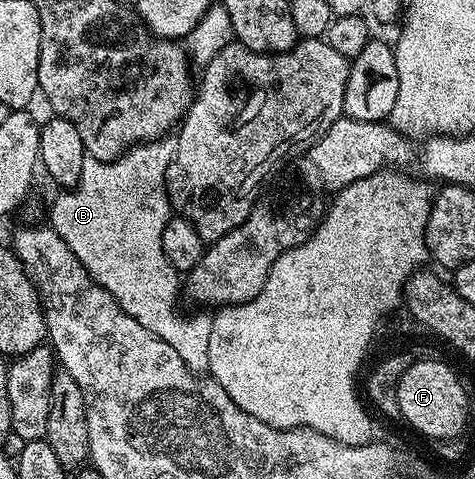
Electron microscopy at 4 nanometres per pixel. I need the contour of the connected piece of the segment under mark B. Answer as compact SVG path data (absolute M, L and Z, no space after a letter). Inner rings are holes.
M168 135L158 141L147 141L143 145L135 145L122 153L115 161L88 160L81 167L81 179L75 188L60 192L59 198L51 205L49 224L52 229L65 239L69 251L77 255L77 259L85 267L89 276L123 308L145 331L157 335L181 359L185 359L185 367L195 373L206 374L209 370L209 334L213 331L212 314L207 311L195 311L186 317L179 310L179 293L181 297L181 274L165 259L165 251L161 247L161 231L165 231L165 223L173 216L173 206L167 188L167 168L175 158L175 137Z

